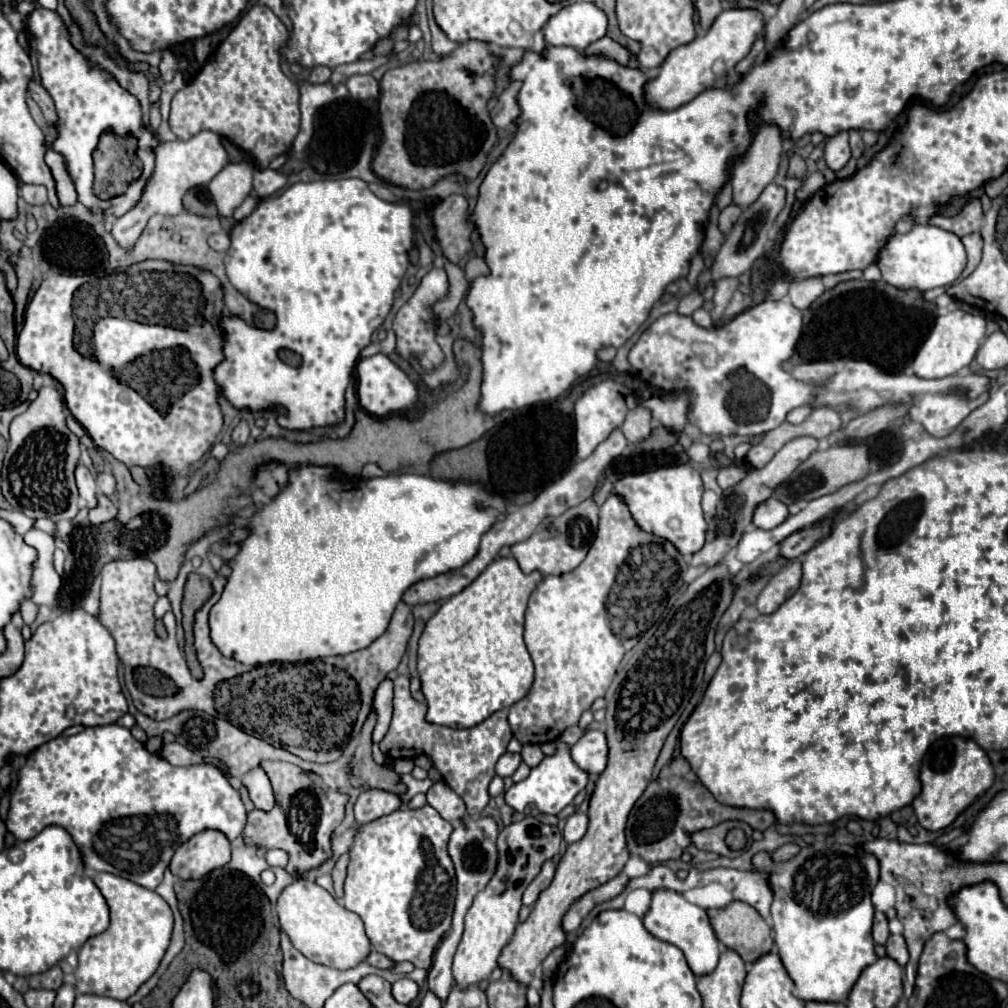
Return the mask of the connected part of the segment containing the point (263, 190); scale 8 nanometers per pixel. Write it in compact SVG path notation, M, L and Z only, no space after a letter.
M255 168L255 176L253 176L253 188L259 194L259 198L271 196L277 190L281 190L285 186L287 178L285 174L271 170L271 168Z

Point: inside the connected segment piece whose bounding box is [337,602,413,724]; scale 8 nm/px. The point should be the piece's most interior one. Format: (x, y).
(370, 666)

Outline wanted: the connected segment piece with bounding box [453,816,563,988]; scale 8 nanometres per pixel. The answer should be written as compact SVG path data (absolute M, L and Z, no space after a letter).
M527 816L519 822L511 822L499 832L497 870L489 880L489 884L485 886L485 890L481 890L475 896L473 906L465 916L465 932L453 958L453 976L461 988L479 984L481 980L491 976L501 956L501 950L507 946L519 924L519 908L525 888L541 872L545 862L555 860L561 854L561 844L563 832L557 826L541 824L533 816Z

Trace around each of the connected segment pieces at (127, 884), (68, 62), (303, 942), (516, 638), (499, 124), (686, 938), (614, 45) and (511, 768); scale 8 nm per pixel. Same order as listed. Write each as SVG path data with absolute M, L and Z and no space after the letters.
M97 872L93 876L93 882L107 900L111 912L111 924L103 934L89 938L79 948L75 990L77 994L97 994L115 1000L127 1000L157 970L169 946L173 930L173 914L167 902L159 894L131 880L123 880L109 872Z
M35 8L25 20L25 32L29 32L29 46L33 50L37 50L41 84L53 98L55 110L57 110L57 122L55 122L57 138L51 148L65 158L65 166L75 184L79 202L85 206L95 206L95 204L107 206L107 202L95 198L93 190L91 190L91 186L93 186L91 152L97 146L99 134L103 130L113 130L119 136L125 132L133 132L133 136L137 136L137 140L139 140L137 154L143 160L143 174L119 198L113 198L113 200L115 200L115 204L131 204L131 208L135 208L143 196L147 180L153 174L155 148L159 146L159 138L143 124L139 100L131 92L121 88L121 84L115 80L115 76L111 72L89 64L89 58L83 56L71 44L67 26L57 12L51 12L45 8Z
M297 878L285 886L277 898L275 912L279 918L279 928L289 936L291 944L313 962L347 970L363 962L371 950L361 918L339 906L327 890L311 880Z
M495 558L481 576L465 590L445 600L445 604L431 616L419 638L417 670L421 690L427 700L427 722L451 728L471 728L501 708L509 708L521 700L533 684L533 662L523 642L523 614L529 594L541 582L539 572L523 574L515 558Z
M511 82L509 88L503 90L495 106L491 108L491 120L497 130L505 130L519 116L519 106L515 104L517 92L519 92L519 82Z
M655 890L653 898L651 898L651 906L649 906L647 914L643 916L643 926L655 938L677 946L685 954L687 964L695 976L701 976L701 974L715 970L715 964L719 960L721 950L719 950L719 940L717 940L717 936L709 924L707 912L703 908L687 902L679 892Z
M609 36L589 44L585 48L585 52L587 54L605 54L605 56L611 56L613 60L619 60L619 64L627 64L629 58L631 58L631 52L625 46L621 46L619 42L615 42L613 38L609 38Z
M505 752L505 754L497 760L495 772L497 772L501 778L511 776L511 774L517 770L519 762L521 762L521 756L519 756L519 754L509 754L509 752Z

